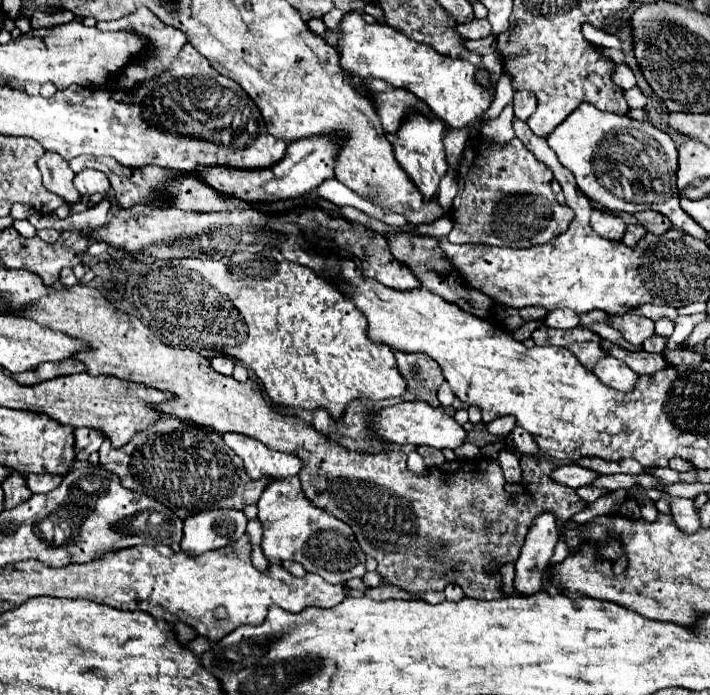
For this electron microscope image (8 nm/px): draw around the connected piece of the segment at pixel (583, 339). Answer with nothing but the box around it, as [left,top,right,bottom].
[532,325,606,369]

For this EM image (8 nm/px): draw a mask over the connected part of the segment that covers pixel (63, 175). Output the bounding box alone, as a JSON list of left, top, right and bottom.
[38,151,82,203]

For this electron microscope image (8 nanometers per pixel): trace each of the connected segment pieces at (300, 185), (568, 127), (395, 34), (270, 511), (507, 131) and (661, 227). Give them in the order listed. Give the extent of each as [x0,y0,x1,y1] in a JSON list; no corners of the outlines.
[[196,135,338,203],[546,103,678,211],[336,11,492,137],[258,477,366,583],[482,103,514,147],[632,211,672,235]]

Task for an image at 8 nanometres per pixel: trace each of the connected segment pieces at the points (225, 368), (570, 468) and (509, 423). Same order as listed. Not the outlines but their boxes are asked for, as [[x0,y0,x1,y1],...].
[[210,357,234,375],[552,463,600,489],[486,417,514,437]]

